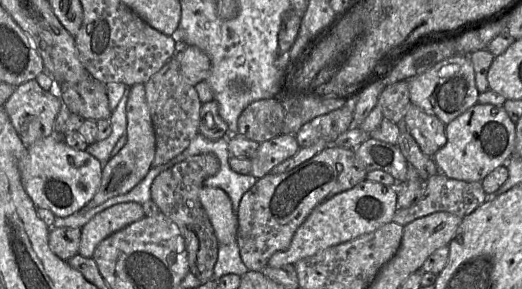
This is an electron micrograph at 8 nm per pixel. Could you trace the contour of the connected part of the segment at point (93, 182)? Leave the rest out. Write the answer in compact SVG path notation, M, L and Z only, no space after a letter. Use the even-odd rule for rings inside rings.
M52 134L52 136L42 138L42 139L34 142L30 146L25 146L23 155L19 161L19 170L20 170L22 185L24 187L27 195L30 197L30 199L34 203L34 205L37 208L50 210L58 218L65 218L65 217L71 216L75 213L80 212L81 210L83 210L86 207L86 205L89 203L89 201L94 197L94 195L98 191L100 184L101 184L103 166L95 157L93 157L86 151L78 151L78 150L72 149L71 147L69 147L66 144L65 140L64 140L64 142L60 142L58 140L59 136L61 136L61 135L53 135Z

